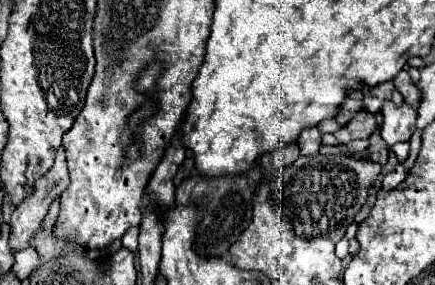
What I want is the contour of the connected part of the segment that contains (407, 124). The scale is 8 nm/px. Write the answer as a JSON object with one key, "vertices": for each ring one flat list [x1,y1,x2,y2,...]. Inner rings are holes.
{"vertices":[[385,101,381,115,383,115,381,137,389,147,399,141,411,139,415,131,415,117,417,117,415,109,411,109,407,103,403,103,403,107,395,107,391,101]]}

